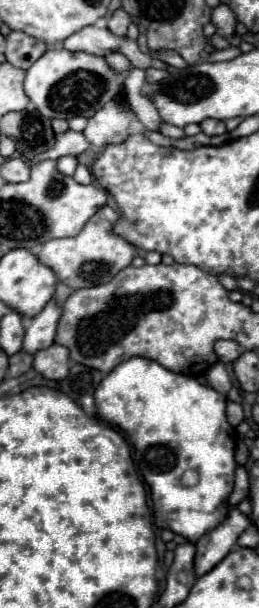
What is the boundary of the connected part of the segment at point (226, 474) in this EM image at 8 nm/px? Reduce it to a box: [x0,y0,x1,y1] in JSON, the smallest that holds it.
[94,357,236,543]

